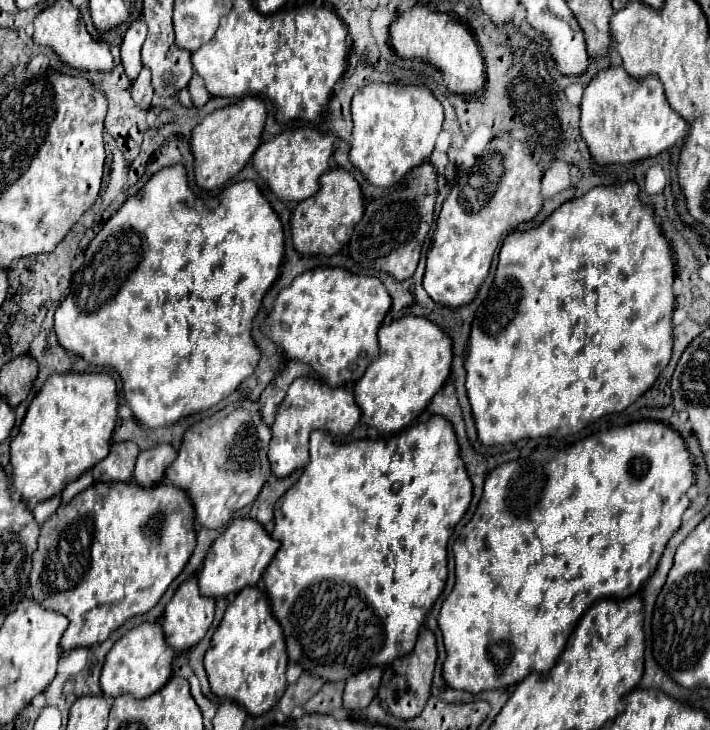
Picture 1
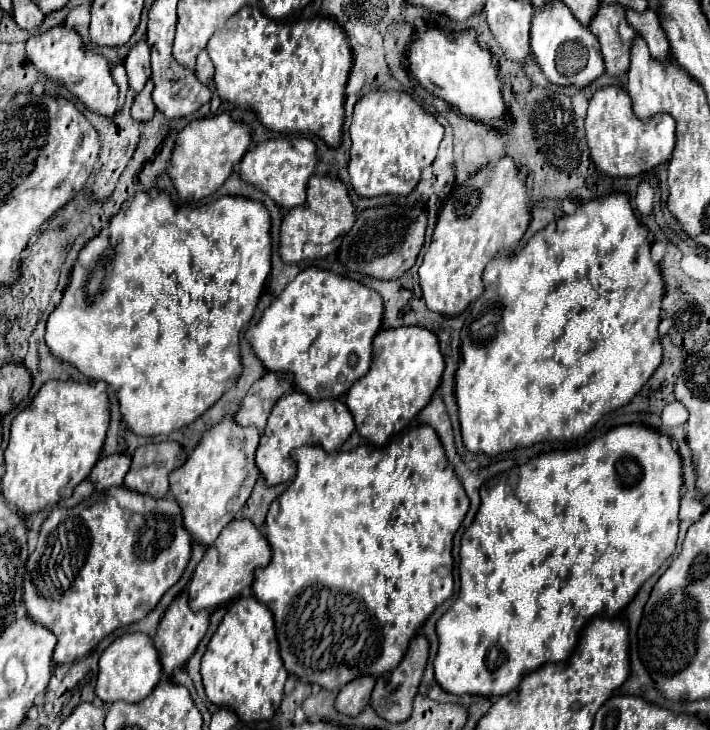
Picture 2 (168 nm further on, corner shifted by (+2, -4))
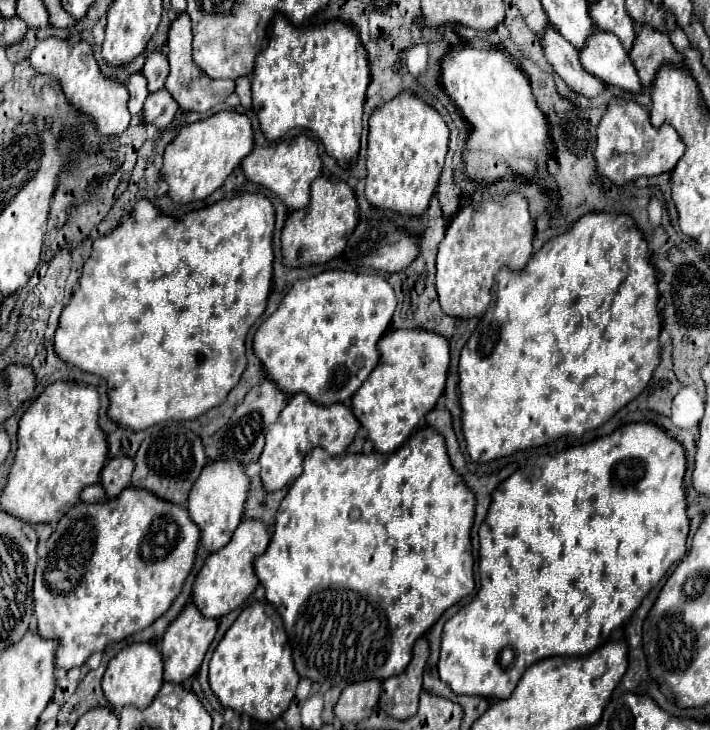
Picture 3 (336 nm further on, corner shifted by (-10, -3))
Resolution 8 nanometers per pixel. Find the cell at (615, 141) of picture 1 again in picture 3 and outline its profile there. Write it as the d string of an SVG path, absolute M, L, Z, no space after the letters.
M612 99L598 125L598 139L594 149L596 169L616 185L624 185L638 177L654 177L668 173L684 155L684 143L678 133L666 123L660 129L650 125L648 111L634 101Z

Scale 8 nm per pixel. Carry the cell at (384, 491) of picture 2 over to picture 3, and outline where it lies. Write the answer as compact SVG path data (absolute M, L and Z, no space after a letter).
M424 427L410 435L410 443L404 443L400 449L382 455L382 453L346 453L338 457L330 457L322 447L316 447L306 453L304 457L304 471L292 483L288 495L282 499L280 509L276 513L276 525L270 539L268 549L254 559L254 573L260 579L262 587L266 589L268 603L280 613L284 621L284 629L288 633L288 643L292 647L292 657L296 663L296 671L300 677L306 677L316 683L330 683L340 689L356 683L366 681L368 677L384 681L412 659L412 645L418 637L422 637L430 627L438 621L438 617L458 603L462 597L474 591L474 557L470 545L470 529L474 521L474 493L464 485L462 477L452 469L444 439L432 427Z

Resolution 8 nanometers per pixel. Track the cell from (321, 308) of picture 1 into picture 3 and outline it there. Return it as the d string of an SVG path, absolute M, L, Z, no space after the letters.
M322 271L310 279L296 281L284 295L280 307L258 327L254 335L254 353L262 361L262 369L280 391L306 393L318 405L334 405L350 399L366 377L376 367L380 353L376 349L378 339L390 325L396 309L396 295L390 283L374 273L352 271Z

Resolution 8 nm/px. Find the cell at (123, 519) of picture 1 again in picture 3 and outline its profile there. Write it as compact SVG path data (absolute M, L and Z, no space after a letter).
M126 487L118 497L114 499L106 499L102 503L78 503L74 505L72 511L68 511L56 525L56 531L50 535L48 539L48 553L44 557L38 559L36 565L36 579L34 579L34 615L38 621L38 631L44 639L56 639L58 647L56 647L56 669L72 669L72 667L82 667L88 657L92 653L102 653L108 645L122 641L128 635L134 635L142 629L146 629L148 625L152 625L160 615L164 615L168 611L168 607L172 605L172 601L176 599L176 595L180 593L188 573L192 571L194 565L194 555L196 555L196 547L200 543L200 529L198 525L190 519L186 507L182 505L172 505L168 501L160 501L154 493L148 493L144 489L136 489L136 487Z

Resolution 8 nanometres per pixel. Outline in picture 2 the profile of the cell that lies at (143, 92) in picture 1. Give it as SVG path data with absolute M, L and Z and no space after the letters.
M148 80L146 86L144 86L144 90L142 90L140 94L136 94L136 98L134 98L134 102L132 102L130 114L132 114L132 118L138 120L138 122L150 120L150 118L154 116L154 112L156 112L156 106L154 106L154 102L152 102L152 88L154 88L154 84Z

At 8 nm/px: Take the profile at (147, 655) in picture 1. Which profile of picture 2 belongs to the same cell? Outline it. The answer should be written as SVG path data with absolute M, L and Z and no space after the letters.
M134 632L116 638L100 656L100 672L96 680L96 696L104 704L112 704L116 700L124 702L140 702L152 694L156 682L162 678L162 666L158 660L158 650L148 634Z

